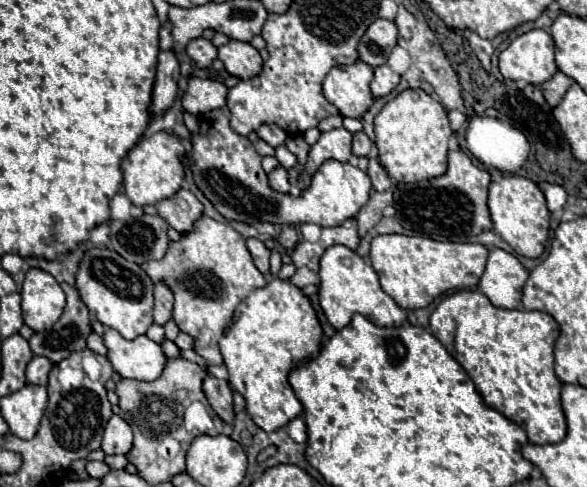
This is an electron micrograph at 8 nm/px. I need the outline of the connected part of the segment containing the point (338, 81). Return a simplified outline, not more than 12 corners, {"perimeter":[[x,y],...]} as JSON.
{"perimeter":[[362,61],[332,67],[324,97],[342,117],[362,119],[374,103],[374,69]]}

